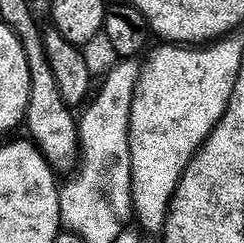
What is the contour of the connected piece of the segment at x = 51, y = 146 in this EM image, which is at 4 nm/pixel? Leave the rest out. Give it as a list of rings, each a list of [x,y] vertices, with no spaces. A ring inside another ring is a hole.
[[[34,44],[34,52],[26,55],[28,62],[34,60],[30,69],[30,94],[26,106],[25,127],[30,127],[29,139],[38,145],[42,157],[46,159],[55,173],[62,174],[79,163],[78,155],[78,120],[73,116],[71,105],[67,104],[58,89],[56,78],[52,74],[52,66],[48,66],[46,48]]]

